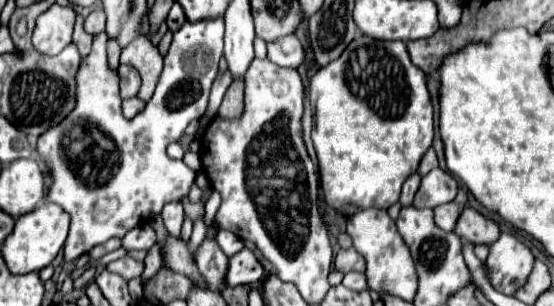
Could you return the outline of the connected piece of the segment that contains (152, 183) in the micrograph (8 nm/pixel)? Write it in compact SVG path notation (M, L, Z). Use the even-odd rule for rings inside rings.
M223 19L221 21L197 21L185 23L171 41L169 53L163 59L163 71L159 75L153 97L147 107L133 119L125 119L120 96L119 73L109 67L105 51L107 35L95 35L91 53L81 59L79 71L75 73L75 107L73 111L53 129L45 131L37 139L37 153L43 165L49 169L49 187L45 199L61 205L71 215L71 231L63 247L63 259L75 261L79 255L89 253L95 245L105 243L109 237L123 237L133 225L139 225L157 207L157 213L169 201L181 201L189 195L195 181L195 171L191 171L183 161L171 159L165 149L169 143L179 141L189 121L199 119L209 101L209 89L217 77L217 65L223 55Z

